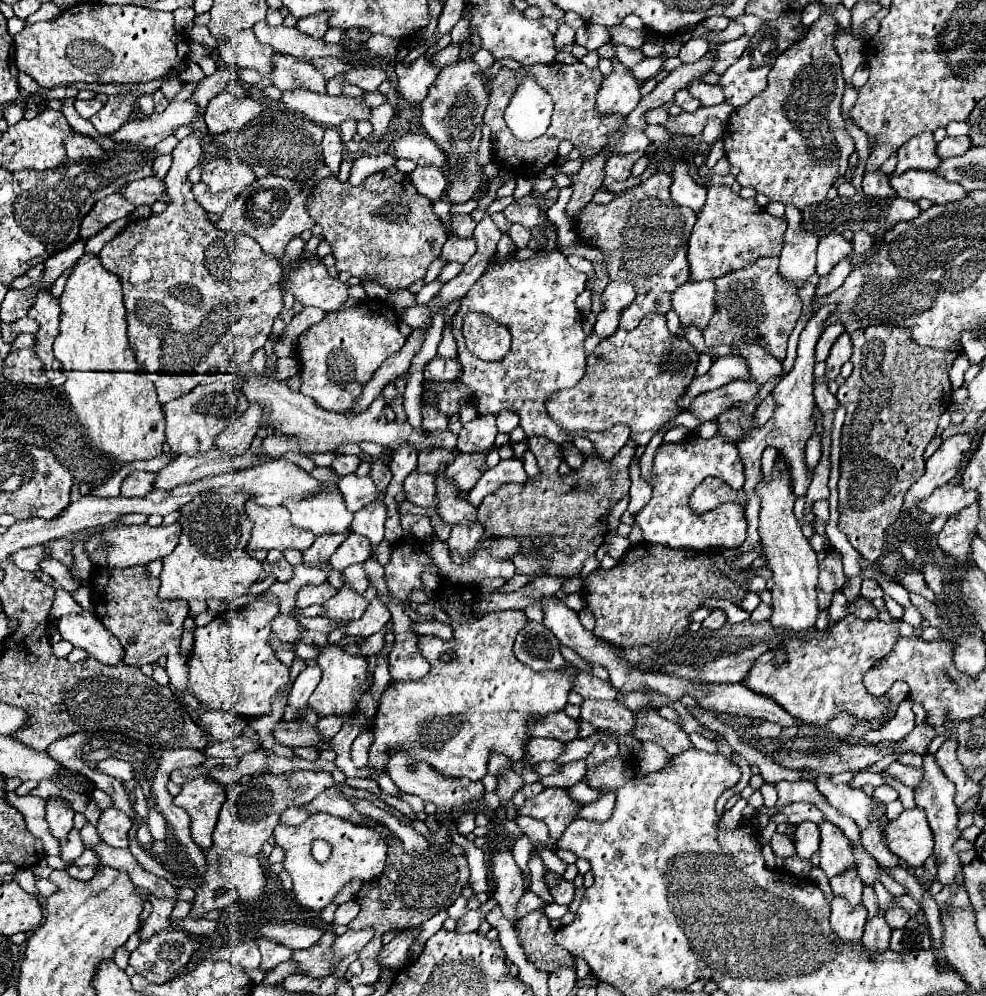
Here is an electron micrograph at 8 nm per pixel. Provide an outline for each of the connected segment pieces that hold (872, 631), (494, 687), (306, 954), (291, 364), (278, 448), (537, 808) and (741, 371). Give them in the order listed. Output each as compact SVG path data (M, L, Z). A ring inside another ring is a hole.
M846 615L842 621L830 627L830 635L826 639L784 641L782 649L786 651L786 663L782 663L782 667L774 667L774 651L766 651L750 667L742 683L758 695L772 697L790 715L822 731L826 731L828 721L842 711L854 713L860 721L862 719L882 721L890 715L886 707L888 703L884 697L874 697L866 693L862 677L878 659L882 659L892 651L896 639L898 639L896 621L892 623L884 623L878 619L862 621L856 615Z
M456 585L442 587L440 601L448 613L454 637L450 641L434 635L418 637L418 651L426 661L430 661L432 669L418 681L390 681L390 685L384 689L376 715L370 719L370 731L374 733L366 763L370 773L382 773L388 763L388 751L400 749L412 759L428 763L444 777L468 777L470 781L480 781L488 773L488 759L492 753L502 753L510 761L524 759L526 743L532 737L528 731L528 721L532 717L564 711L568 705L568 693L572 691L576 677L574 669L564 667L556 671L532 671L528 665L520 663L512 651L514 637L518 635L520 627L528 623L524 611L506 609L480 615L472 607L474 593ZM446 651L454 651L456 659L442 663L440 655Z
M326 931L318 943L310 949L298 949L292 955L292 963L300 967L302 975L308 977L326 977L332 973L332 957L330 957L330 947L334 943L336 935L332 931Z
M288 357L288 359L280 359L280 361L278 361L276 379L286 379L286 377L296 375L296 373L298 373L298 363L296 363L296 359Z
M274 435L272 439L268 437L266 441L262 441L262 449L264 449L266 455L270 455L270 457L278 457L278 455L282 455L282 453L286 453L286 451L294 451L294 449L298 449L298 443L286 439L286 437L278 437L278 435Z
M548 787L538 797L528 799L520 809L520 815L530 815L544 821L550 829L552 843L556 843L556 839L566 831L566 827L578 817L580 809L582 803L570 799L566 789Z
M726 355L726 357L718 357L712 365L712 369L702 375L702 377L694 377L694 381L690 383L688 391L682 395L680 399L680 407L682 411L686 409L686 405L698 397L700 393L706 393L706 391L714 391L718 387L724 387L726 383L732 383L732 381L738 381L738 379L746 379L746 381L752 381L750 379L750 369L746 367L746 361L742 357L736 357L736 355Z

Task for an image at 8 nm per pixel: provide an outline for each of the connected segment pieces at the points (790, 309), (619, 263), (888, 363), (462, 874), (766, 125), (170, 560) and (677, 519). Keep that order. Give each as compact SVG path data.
M778 257L756 259L754 263L748 263L746 267L738 269L738 271L730 271L730 275L722 275L722 277L714 279L714 285L716 285L718 311L712 315L708 327L702 331L706 345L708 347L714 347L714 345L730 345L732 347L732 345L742 345L742 343L754 343L754 339L758 339L762 343L762 347L766 349L766 353L774 355L778 361L784 361L786 359L786 343L794 329L796 319L800 317L802 303L796 293L796 287L792 283L786 283L782 279L782 275L778 275Z
M662 171L648 177L646 183L616 195L608 205L588 203L580 211L576 231L582 243L604 251L610 281L628 281L636 291L636 301L622 309L620 329L634 329L648 313L664 315L670 311L670 295L676 287L690 281L686 249L694 223L694 211L670 199L670 175Z
M894 325L858 329L850 339L854 373L836 393L846 407L838 481L840 531L864 559L878 561L888 525L898 519L910 485L922 477L922 455L938 429L938 415L952 403L948 371L958 353L920 347L910 331Z
M442 825L438 831L430 831L430 849L420 855L406 855L402 851L402 843L398 839L388 841L388 867L382 877L374 879L374 883L364 883L356 901L360 905L360 913L348 924L352 930L363 930L374 927L374 933L382 937L386 931L404 931L412 927L420 927L432 915L446 911L460 891L468 885L468 861L464 855L452 855L444 851L440 845L448 843L448 829Z
M822 15L806 37L778 55L768 87L750 103L736 107L724 131L724 151L730 165L740 167L736 181L754 187L770 201L794 205L800 211L826 199L836 179L846 175L854 139L840 115L844 79L834 49L836 19Z
M206 495L196 497L192 503L184 505L182 517L178 523L182 525L180 543L176 549L164 557L164 567L160 573L160 599L220 599L230 601L246 595L248 587L258 581L262 571L262 563L252 559L246 553L246 543L250 539L252 523L246 519L244 505L226 505L226 497L222 495Z
M683 426L669 430L664 435L664 441L670 443L662 443L654 457L652 499L636 515L636 523L642 529L644 541L660 543L670 549L694 549L694 551L740 547L746 539L748 523L744 517L744 509L738 503L726 503L700 517L688 509L688 497L692 495L694 487L698 487L708 475L724 479L732 489L742 489L744 465L740 463L736 445L724 441L718 435L708 441L700 439L694 433L689 435L689 430Z

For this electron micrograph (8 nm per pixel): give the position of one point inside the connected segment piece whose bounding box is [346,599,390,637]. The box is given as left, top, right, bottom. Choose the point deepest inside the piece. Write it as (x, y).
(377, 615)

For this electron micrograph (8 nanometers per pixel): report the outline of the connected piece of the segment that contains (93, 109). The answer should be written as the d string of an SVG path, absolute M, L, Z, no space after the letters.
M76 99L74 107L76 107L76 111L78 111L78 115L80 115L80 117L90 119L94 113L98 113L98 111L100 111L102 103L100 103L98 99L90 99L90 101L80 101L80 99Z

